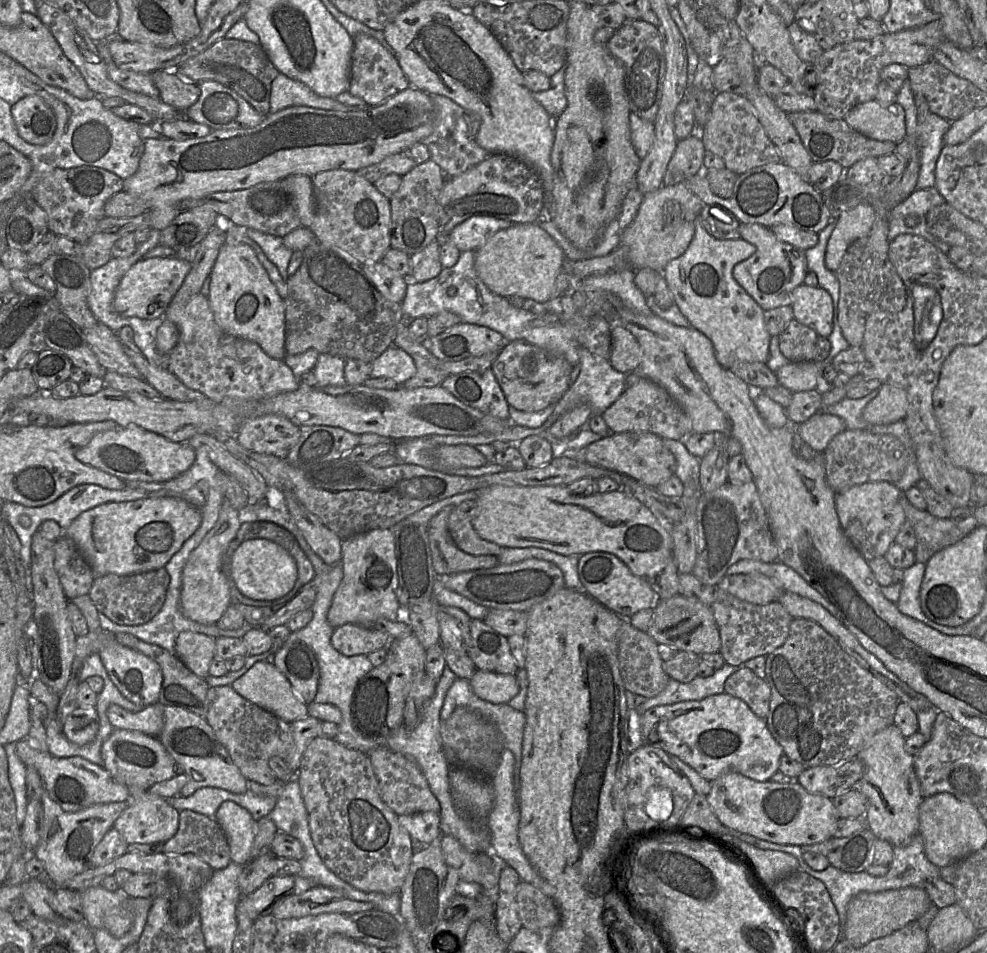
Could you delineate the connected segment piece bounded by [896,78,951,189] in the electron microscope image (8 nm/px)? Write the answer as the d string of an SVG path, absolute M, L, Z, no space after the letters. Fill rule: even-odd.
M908 78L896 94L896 102L903 107L905 113L906 136L915 138L920 150L920 171L916 188L934 187L936 163L945 145L943 136L951 122L930 112L923 123L918 123L914 93Z

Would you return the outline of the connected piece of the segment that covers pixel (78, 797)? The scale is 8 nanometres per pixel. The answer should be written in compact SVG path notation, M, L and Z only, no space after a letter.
M28 739L20 740L15 745L16 754L21 761L26 767L32 766L37 770L49 796L66 812L77 812L93 805L123 802L129 799L129 788L115 782L102 766L79 756L55 757L49 752L35 749Z

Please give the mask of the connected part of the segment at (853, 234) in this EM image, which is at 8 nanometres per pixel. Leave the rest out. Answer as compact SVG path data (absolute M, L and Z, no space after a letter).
M862 202L843 212L829 237L825 250L825 266L836 271L846 249L856 239L865 236L871 230L876 217L873 207Z

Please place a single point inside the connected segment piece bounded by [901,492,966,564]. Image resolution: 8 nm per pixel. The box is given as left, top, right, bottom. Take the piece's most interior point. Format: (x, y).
(933, 534)

